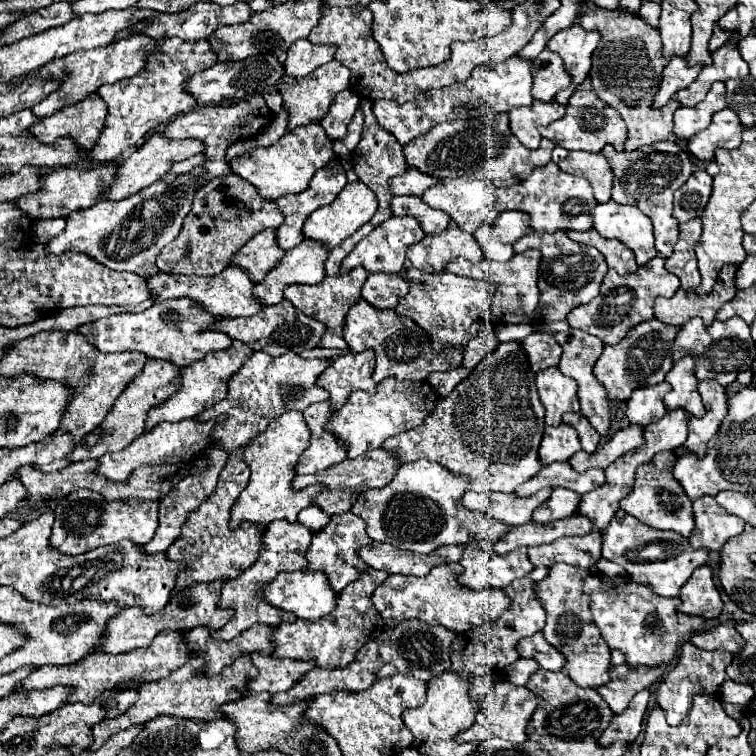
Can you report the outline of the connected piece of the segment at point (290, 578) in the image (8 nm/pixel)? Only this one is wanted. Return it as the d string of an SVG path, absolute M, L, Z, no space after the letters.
M296 570L296 572L280 572L266 588L264 588L264 598L282 610L294 612L298 618L304 620L320 620L324 616L328 616L330 612L334 612L336 608L336 600L338 594L334 592L332 584L328 582L328 576L324 572L316 572L316 570Z

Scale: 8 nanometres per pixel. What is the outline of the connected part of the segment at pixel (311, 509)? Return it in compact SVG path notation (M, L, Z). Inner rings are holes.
M308 506L308 508L304 508L304 510L300 512L298 520L304 522L308 528L312 528L312 532L318 532L320 528L324 528L324 526L328 524L330 514L326 514L326 512L324 512L322 508L318 508L318 506Z

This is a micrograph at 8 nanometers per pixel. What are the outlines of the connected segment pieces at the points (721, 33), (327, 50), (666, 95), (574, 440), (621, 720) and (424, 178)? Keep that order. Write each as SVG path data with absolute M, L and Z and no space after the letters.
M718 24L714 26L714 34L712 34L712 38L710 38L710 52L714 52L714 50L718 50L724 42L728 42L730 40L730 32L726 32L726 30L722 30Z
M298 40L288 50L288 58L284 62L284 74L294 78L304 78L306 74L314 72L318 66L330 62L336 54L334 44L316 46L310 40Z
M674 56L674 58L670 58L668 66L664 68L660 92L656 94L654 106L656 106L656 108L662 108L678 90L690 86L690 84L698 78L700 70L702 70L700 64L690 66L684 56Z
M562 422L560 426L546 426L538 456L542 464L550 464L556 460L568 460L580 450L582 446L580 438L576 436L576 430L570 424Z
M642 690L638 692L630 706L622 712L622 714L616 714L612 718L612 724L610 724L610 730L616 730L614 734L614 740L620 740L620 742L634 742L636 736L640 734L642 730L642 720L644 720L644 712L648 708L648 700L650 700L650 690Z
M408 168L408 172L404 176L396 176L392 178L392 192L396 196L402 194L412 194L412 196L422 196L430 186L436 186L440 182L440 178L434 178L430 174L424 174L416 168Z

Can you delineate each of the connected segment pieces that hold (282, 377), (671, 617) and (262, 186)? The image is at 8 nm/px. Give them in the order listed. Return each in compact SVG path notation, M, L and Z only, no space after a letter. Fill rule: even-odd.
M256 352L228 382L228 396L216 406L202 412L198 420L214 420L220 414L226 414L228 420L214 428L210 448L224 448L228 452L250 444L260 432L266 432L268 424L288 410L304 412L314 402L328 400L328 392L318 386L318 376L328 368L332 360L322 358L302 358L296 352L286 352L282 356L270 356L266 352Z
M594 574L584 582L584 592L592 600L592 616L596 626L600 628L602 638L610 648L618 648L620 652L624 652L626 664L632 666L670 664L676 658L682 642L688 642L692 634L704 630L706 626L706 618L678 612L678 596L658 596L648 586L628 580L628 576L606 578L602 574Z
M308 124L306 128L294 128L292 132L286 132L276 144L268 148L254 148L246 152L238 160L232 160L230 168L244 180L250 180L250 184L254 184L264 198L276 200L284 194L304 192L316 170L324 168L332 158L336 158L332 146L334 142L324 134L320 124Z

